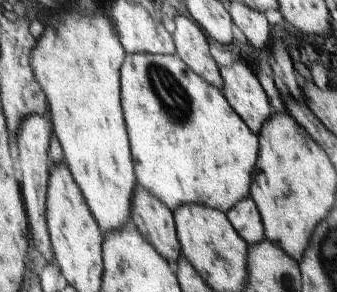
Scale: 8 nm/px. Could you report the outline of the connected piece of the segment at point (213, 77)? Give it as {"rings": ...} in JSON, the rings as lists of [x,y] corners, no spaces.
{"rings":[[[178,15],[173,19],[176,25],[172,38],[176,54],[191,71],[201,76],[216,88],[222,88],[222,75],[219,66],[210,55],[208,40],[194,19]]]}

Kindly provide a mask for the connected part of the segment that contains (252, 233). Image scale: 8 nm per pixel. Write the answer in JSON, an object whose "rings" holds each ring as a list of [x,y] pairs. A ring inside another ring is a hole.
{"rings":[[[252,197],[242,199],[225,212],[234,230],[246,244],[253,245],[265,239],[263,222]]]}

